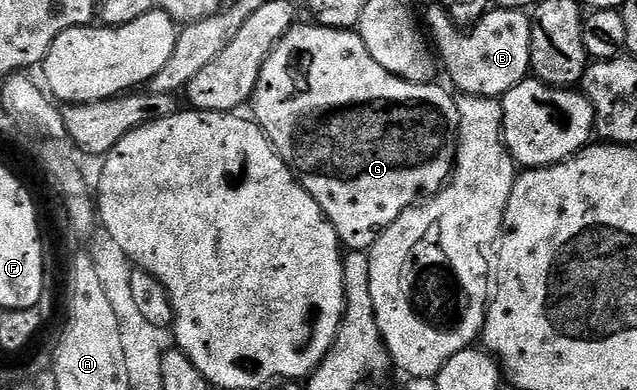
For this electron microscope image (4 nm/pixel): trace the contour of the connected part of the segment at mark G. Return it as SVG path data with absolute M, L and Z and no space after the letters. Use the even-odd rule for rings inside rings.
M295 23L284 35L284 39L280 39L278 46L268 55L268 59L264 59L264 67L260 67L260 79L256 79L254 95L248 105L249 108L254 108L252 119L264 131L280 159L284 159L284 163L294 172L294 176L308 191L308 195L312 195L312 199L320 203L324 215L336 231L339 242L347 250L366 251L393 221L400 219L404 210L411 209L427 195L439 193L446 186L451 173L454 172L454 157L458 154L458 106L455 98L450 98L438 83L417 85L380 67L380 63L376 63L376 59L368 55L364 39L354 29L329 29L317 23L309 24Z

